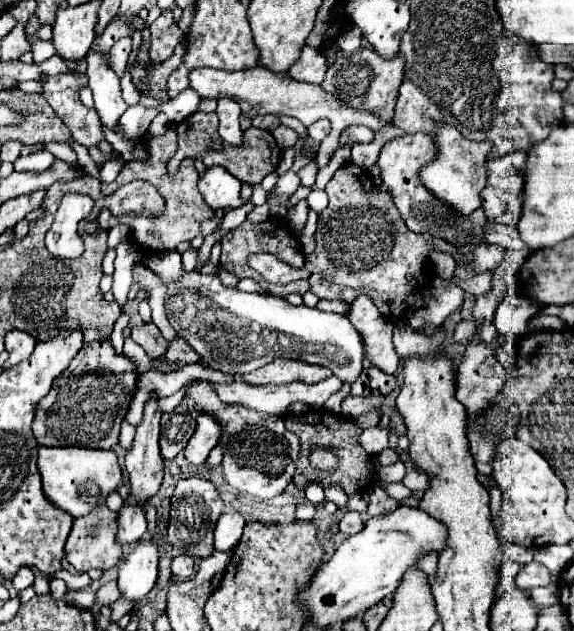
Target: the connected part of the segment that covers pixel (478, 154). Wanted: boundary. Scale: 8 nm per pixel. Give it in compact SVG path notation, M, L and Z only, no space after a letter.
M445 124L443 128L437 130L435 136L435 146L437 146L437 158L427 164L421 170L421 180L423 184L443 202L447 202L449 206L453 206L459 214L469 216L473 210L481 208L481 190L485 188L487 182L487 154L493 148L491 142L471 142L465 140L459 130L451 128L449 124Z

